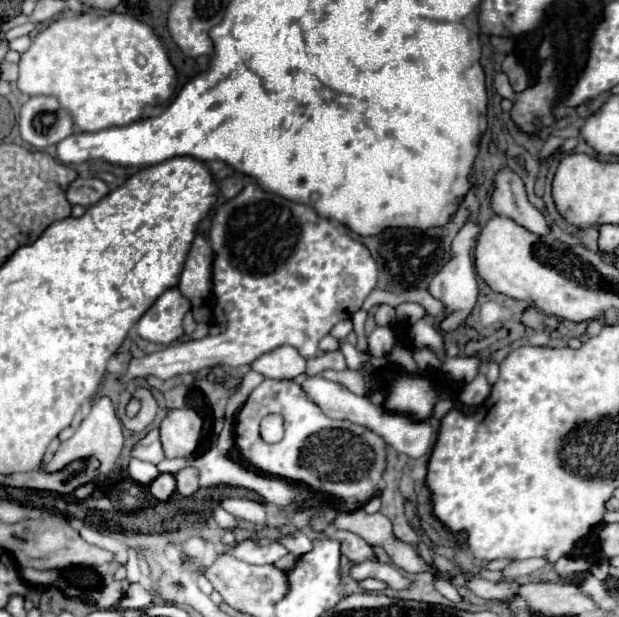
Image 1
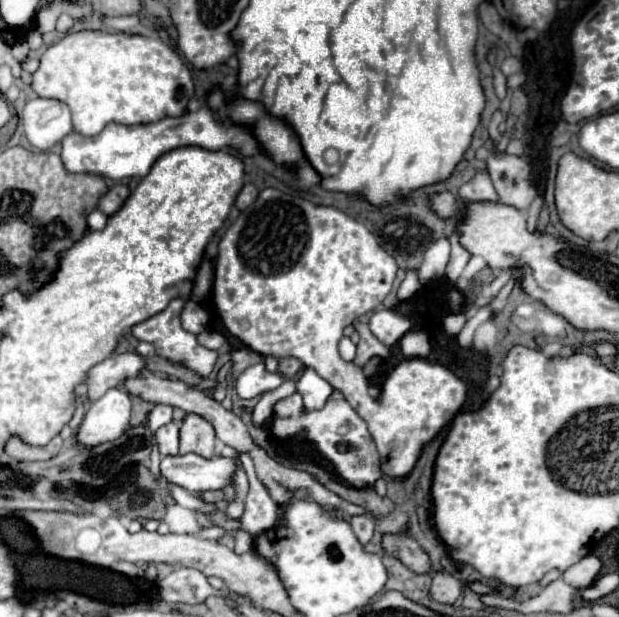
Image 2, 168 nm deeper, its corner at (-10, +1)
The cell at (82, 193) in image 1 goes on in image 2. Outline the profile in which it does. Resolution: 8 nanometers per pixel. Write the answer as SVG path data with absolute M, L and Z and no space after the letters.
M118 184L118 186L110 188L110 190L100 198L100 210L102 210L104 214L112 216L112 214L116 214L116 212L122 208L122 204L124 204L124 200L126 200L128 196L130 196L130 188L128 188L126 184Z

